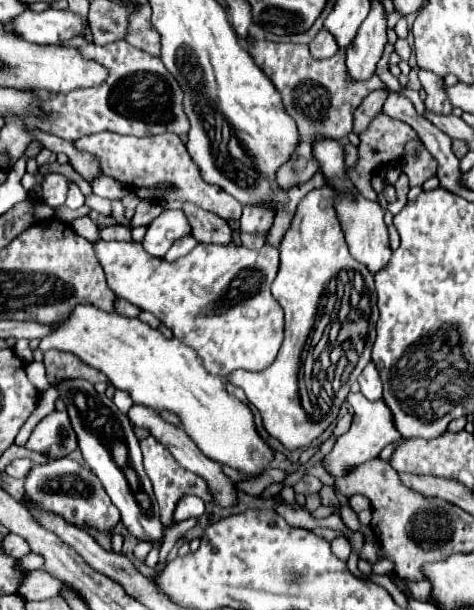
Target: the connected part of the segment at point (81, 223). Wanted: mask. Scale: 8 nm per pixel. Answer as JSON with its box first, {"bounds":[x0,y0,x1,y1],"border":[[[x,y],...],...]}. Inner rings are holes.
{"bounds":[70,216,99,242],"border":[[[88,216],[80,217],[70,223],[72,229],[78,235],[86,238],[90,242],[99,239],[99,229]]]}

